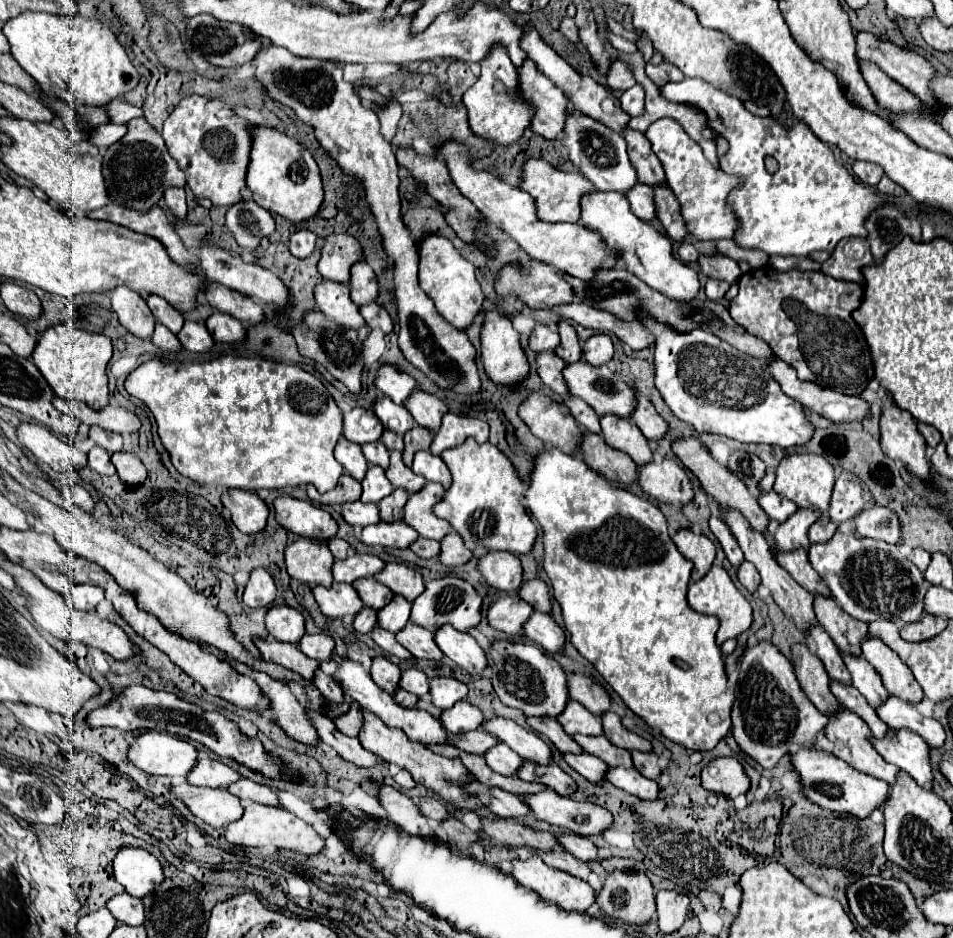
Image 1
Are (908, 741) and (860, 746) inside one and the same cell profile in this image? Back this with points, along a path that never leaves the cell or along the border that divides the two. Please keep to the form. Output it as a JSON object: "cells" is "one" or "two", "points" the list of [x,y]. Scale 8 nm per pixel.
{"cells":"two","points":[[872,736],[870,738],[871,743],[874,744],[874,748],[879,752],[879,755],[887,763],[896,765],[900,770]]}

